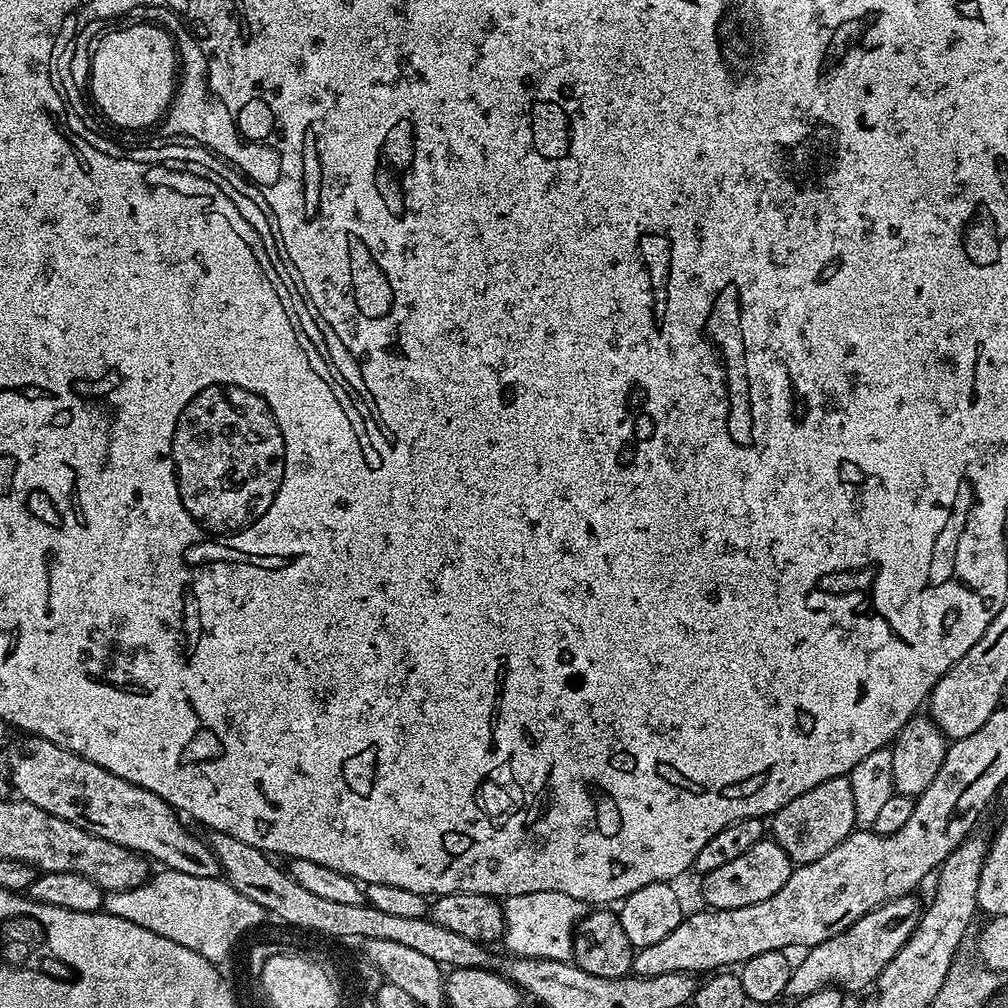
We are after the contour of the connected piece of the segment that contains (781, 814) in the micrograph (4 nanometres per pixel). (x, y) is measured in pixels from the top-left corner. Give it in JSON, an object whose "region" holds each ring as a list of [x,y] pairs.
{"region":[[[835,776],[779,808],[770,820],[770,836],[786,850],[793,865],[799,866],[830,854],[830,850],[851,836],[856,827],[854,790],[847,776]]]}

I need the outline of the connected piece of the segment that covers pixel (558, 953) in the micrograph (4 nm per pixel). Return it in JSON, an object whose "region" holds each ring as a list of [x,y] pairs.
{"region":[[[536,891],[534,894],[509,896],[503,904],[504,942],[515,957],[536,962],[550,960],[558,963],[565,963],[573,957],[578,920],[582,920],[586,912],[585,905],[579,900],[558,891]]]}

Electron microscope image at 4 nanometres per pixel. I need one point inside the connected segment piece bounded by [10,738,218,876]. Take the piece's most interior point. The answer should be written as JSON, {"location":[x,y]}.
{"location":[78,791]}

